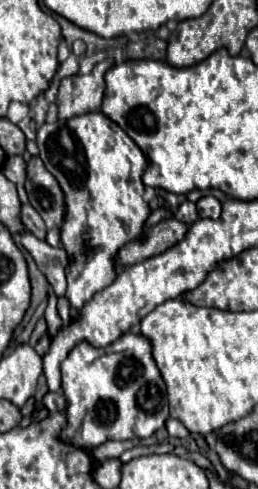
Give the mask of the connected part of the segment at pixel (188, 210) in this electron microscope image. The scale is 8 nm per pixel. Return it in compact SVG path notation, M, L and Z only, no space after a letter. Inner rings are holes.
M184 202L184 204L178 208L178 212L174 214L174 218L180 220L180 222L184 222L186 226L190 226L190 224L194 224L200 216L198 216L196 206L194 206L192 202Z

